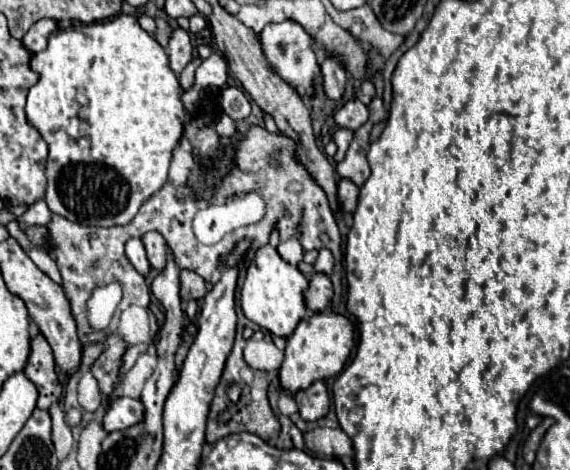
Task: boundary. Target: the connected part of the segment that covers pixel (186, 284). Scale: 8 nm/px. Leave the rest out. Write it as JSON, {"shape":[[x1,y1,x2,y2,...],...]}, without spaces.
{"shape":[[181,270,181,298,191,300,201,296,205,296,205,280,195,272]]}

